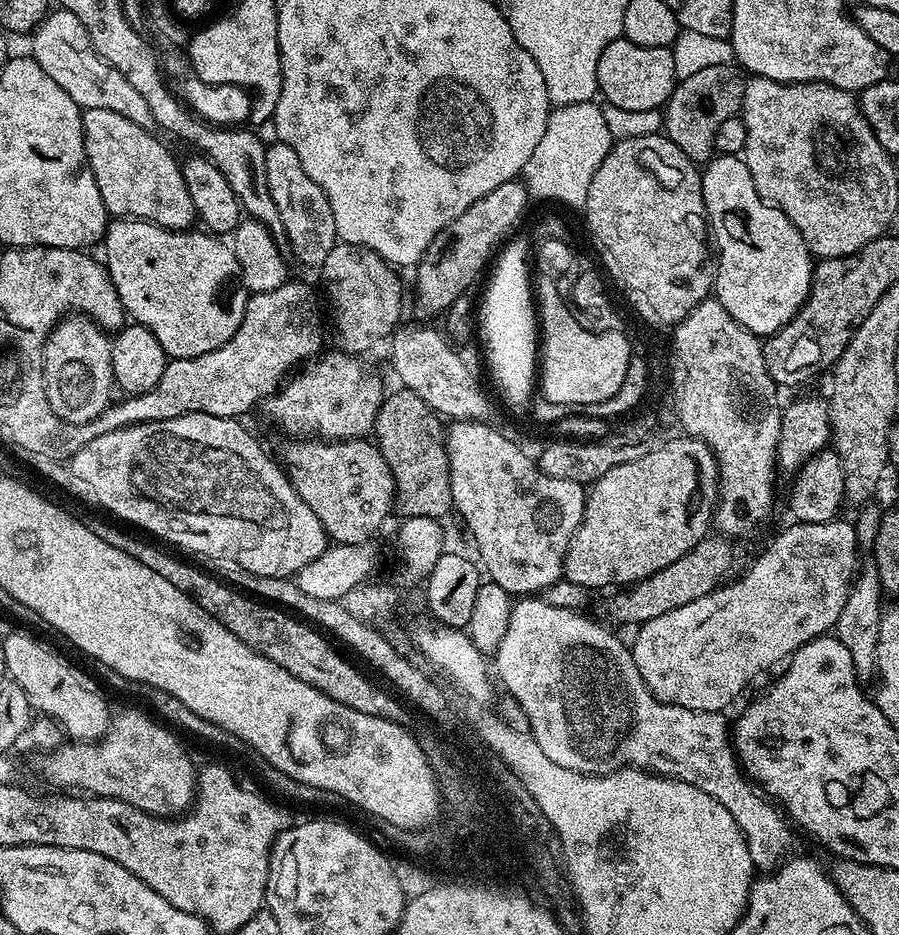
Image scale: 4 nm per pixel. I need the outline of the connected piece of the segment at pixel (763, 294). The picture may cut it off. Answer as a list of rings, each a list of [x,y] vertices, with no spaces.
[[[713,155],[703,165],[700,185],[710,232],[715,247],[720,247],[720,257],[714,260],[715,299],[726,306],[734,322],[756,336],[770,337],[806,302],[814,257],[794,222],[760,197],[740,156]]]

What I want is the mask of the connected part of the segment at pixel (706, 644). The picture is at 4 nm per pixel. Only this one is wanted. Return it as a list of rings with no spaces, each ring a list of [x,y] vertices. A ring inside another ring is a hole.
[[[837,518],[825,524],[789,525],[733,584],[718,586],[710,594],[686,602],[686,606],[666,610],[666,614],[658,614],[658,618],[650,618],[635,629],[636,641],[631,641],[630,647],[638,674],[662,702],[686,706],[686,710],[724,712],[759,672],[787,661],[806,642],[835,629],[858,571],[855,523],[847,524],[844,518]]]

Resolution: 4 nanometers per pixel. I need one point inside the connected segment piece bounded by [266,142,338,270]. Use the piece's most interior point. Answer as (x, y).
(308, 222)

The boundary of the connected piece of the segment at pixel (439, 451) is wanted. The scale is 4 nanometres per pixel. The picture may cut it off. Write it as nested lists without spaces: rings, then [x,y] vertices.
[[[403,386],[397,389],[385,395],[372,431],[377,448],[395,478],[395,511],[401,517],[443,519],[453,509],[445,423],[418,394]]]

